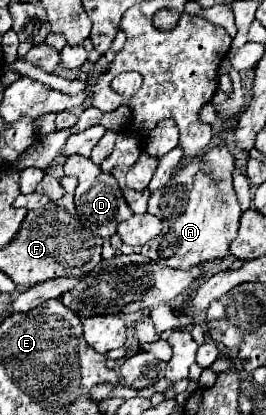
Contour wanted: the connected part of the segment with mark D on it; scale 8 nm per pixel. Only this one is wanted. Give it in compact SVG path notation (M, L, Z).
M70 155L64 163L64 175L68 177L76 177L78 179L78 187L74 193L74 203L76 203L76 213L80 217L80 221L92 229L92 233L100 235L102 239L108 239L110 235L116 233L116 223L128 219L132 215L132 211L128 209L122 191L116 183L116 179L108 173L104 173L98 165L94 165L88 157L82 155Z

